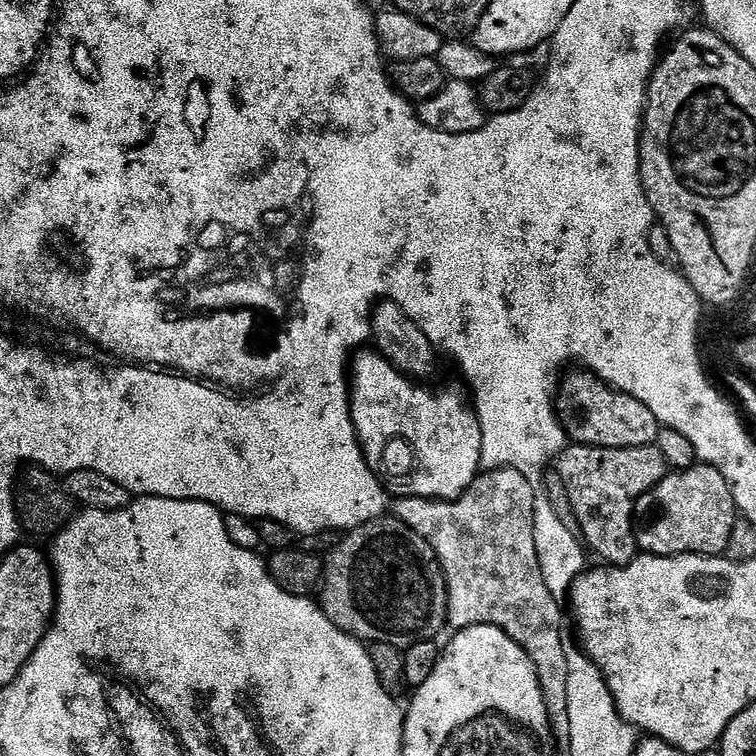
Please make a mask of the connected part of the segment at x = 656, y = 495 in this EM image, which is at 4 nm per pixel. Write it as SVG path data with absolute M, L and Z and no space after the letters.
M697 463L697 468L685 472L669 471L652 491L636 502L638 527L635 529L639 551L649 556L718 556L723 557L730 542L731 532L738 519L738 509L732 497L728 477L710 464Z

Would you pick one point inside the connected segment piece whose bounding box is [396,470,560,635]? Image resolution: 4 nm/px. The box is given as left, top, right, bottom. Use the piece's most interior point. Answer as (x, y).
(485, 540)

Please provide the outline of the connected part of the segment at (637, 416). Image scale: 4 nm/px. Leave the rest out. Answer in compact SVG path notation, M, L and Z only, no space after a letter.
M579 371L565 375L562 380L562 420L567 435L575 443L589 444L591 448L647 448L657 443L656 435L662 431L662 425L647 404L617 392L592 372Z

